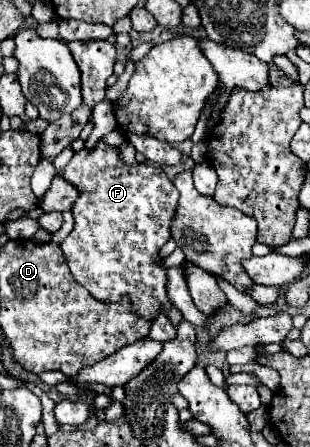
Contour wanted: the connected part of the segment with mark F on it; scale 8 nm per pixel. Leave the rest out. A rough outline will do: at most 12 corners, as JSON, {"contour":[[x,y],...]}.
{"contour":[[100,140],[60,176],[82,192],[60,244],[94,298],[164,308],[158,250],[178,190]]}

